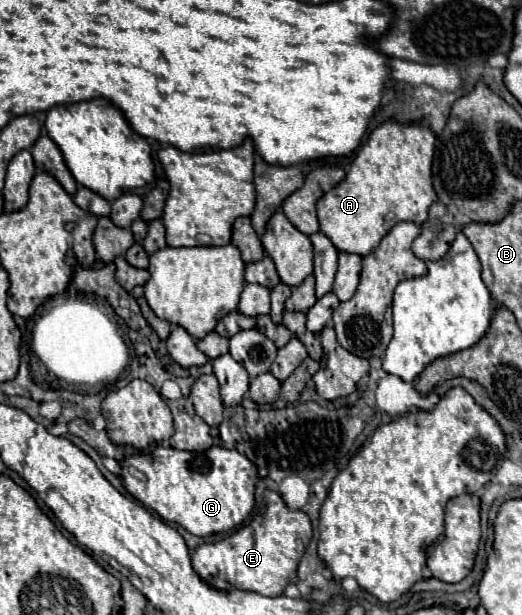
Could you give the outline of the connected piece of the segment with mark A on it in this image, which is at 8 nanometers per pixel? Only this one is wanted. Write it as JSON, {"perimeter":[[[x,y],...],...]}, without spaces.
{"perimeter":[[[381,124],[355,154],[345,180],[317,202],[321,234],[325,234],[339,252],[363,258],[379,246],[381,238],[397,222],[423,224],[431,204],[437,200],[431,180],[433,146],[433,132],[421,124]]]}

